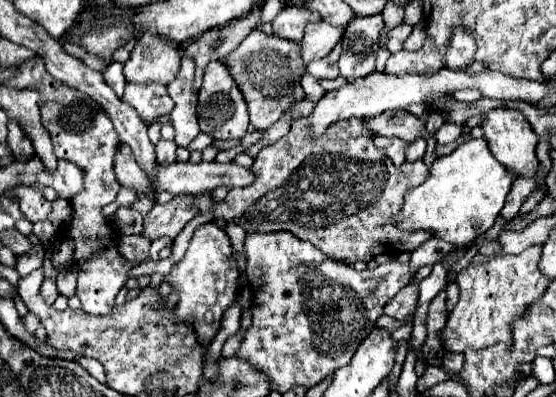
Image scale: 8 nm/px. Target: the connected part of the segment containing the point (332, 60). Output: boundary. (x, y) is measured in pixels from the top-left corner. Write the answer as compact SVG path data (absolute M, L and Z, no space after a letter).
M340 41L324 60L314 60L314 64L308 64L308 74L312 74L318 80L332 80L340 76L338 58L341 56L342 49L342 41Z

